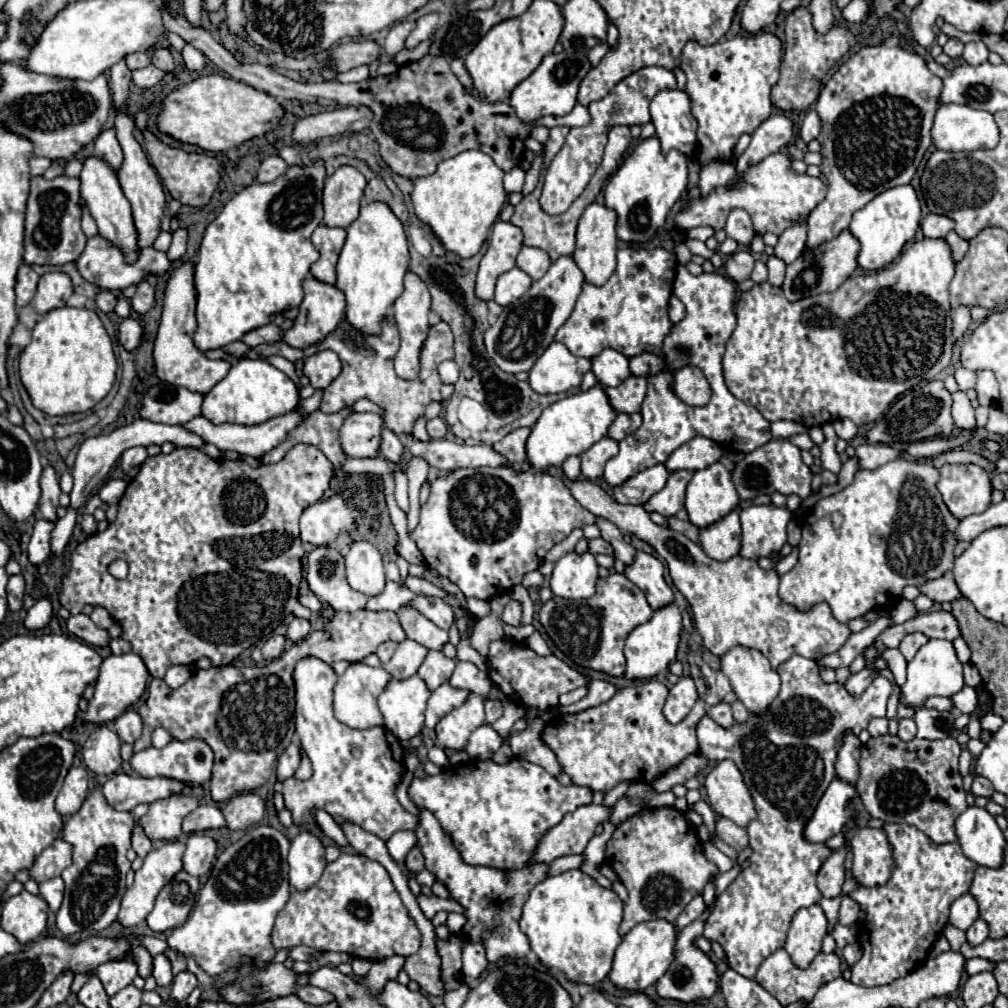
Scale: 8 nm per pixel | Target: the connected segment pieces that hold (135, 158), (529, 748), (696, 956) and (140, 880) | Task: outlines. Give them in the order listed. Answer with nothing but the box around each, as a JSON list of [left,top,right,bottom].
[[115,112,165,248],[509,718,563,776],[657,904,717,1004],[119,842,185,926]]

